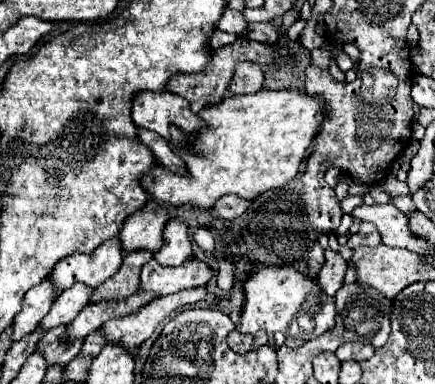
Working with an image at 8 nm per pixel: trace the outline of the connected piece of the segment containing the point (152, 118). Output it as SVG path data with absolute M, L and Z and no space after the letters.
M138 92L132 98L132 118L136 126L158 132L170 140L168 126L176 124L182 132L196 132L204 128L202 120L190 110L188 100L174 92Z

